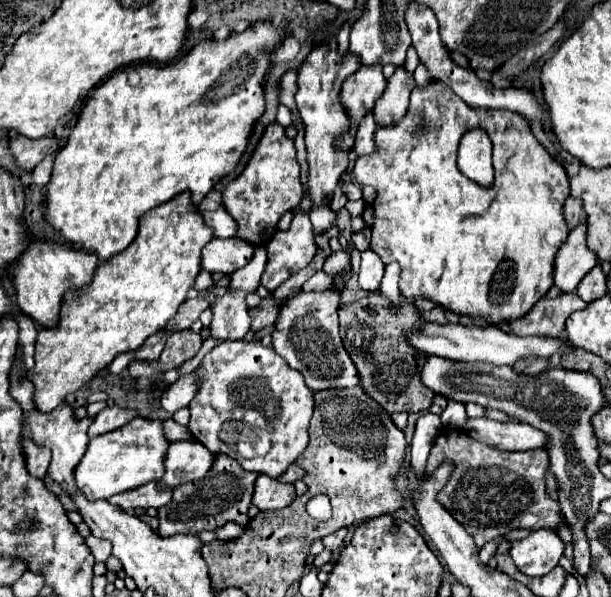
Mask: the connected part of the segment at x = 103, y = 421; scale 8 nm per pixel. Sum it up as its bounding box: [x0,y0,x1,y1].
[88,406,136,438]

